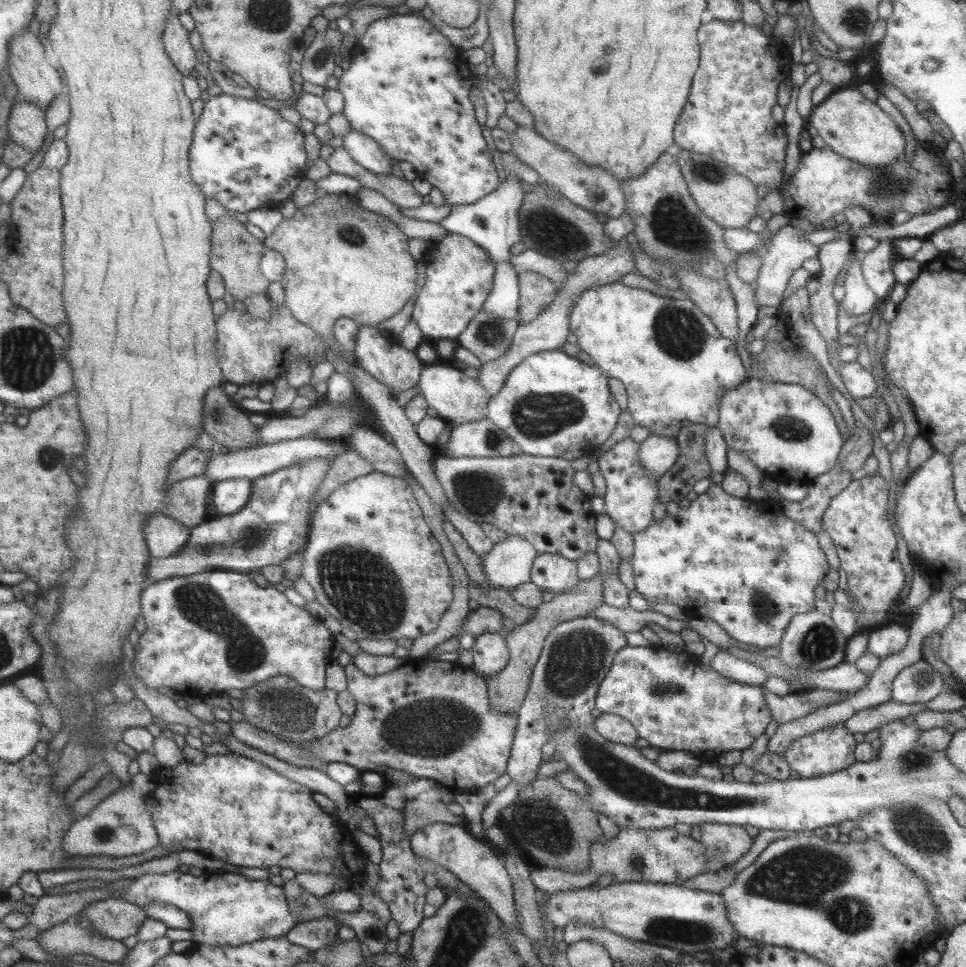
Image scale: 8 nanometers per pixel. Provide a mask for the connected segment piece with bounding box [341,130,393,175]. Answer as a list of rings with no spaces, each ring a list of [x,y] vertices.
[[[350,130],[342,137],[343,148],[351,159],[365,170],[373,174],[391,174],[391,158],[373,139]]]

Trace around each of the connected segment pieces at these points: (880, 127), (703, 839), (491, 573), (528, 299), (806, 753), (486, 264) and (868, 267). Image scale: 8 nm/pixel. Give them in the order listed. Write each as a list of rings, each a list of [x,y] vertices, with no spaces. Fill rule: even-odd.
[[[838,88],[821,104],[813,108],[809,125],[825,142],[826,149],[853,164],[867,168],[887,168],[893,160],[904,156],[904,136],[892,118],[879,109],[874,102],[864,98],[857,89]]]
[[[701,823],[699,842],[705,846],[707,871],[715,872],[745,855],[752,838],[741,826]]]
[[[507,535],[502,541],[496,542],[486,556],[479,556],[481,570],[491,588],[503,588],[511,592],[517,586],[530,582],[531,566],[538,552],[517,535]]]
[[[527,271],[518,275],[518,322],[529,322],[555,298],[556,283]]]
[[[838,722],[833,726],[822,728],[817,732],[811,732],[802,736],[800,739],[794,740],[789,748],[785,749],[782,754],[790,769],[797,772],[800,777],[813,778],[819,775],[829,774],[831,772],[843,770],[853,764],[853,749],[855,748],[855,739],[853,733],[849,732],[842,722]]]
[[[452,233],[444,235],[441,240],[429,243],[429,247],[425,252],[425,262],[425,284],[422,284],[421,290],[413,304],[411,317],[417,323],[423,336],[455,340],[467,326],[467,321],[482,308],[482,302],[487,298],[494,283],[494,268],[496,266],[491,261],[487,251],[472,240],[465,238],[465,236]]]
[[[879,241],[875,248],[861,255],[862,275],[867,286],[877,298],[883,300],[896,283],[892,273],[894,246],[889,241]]]

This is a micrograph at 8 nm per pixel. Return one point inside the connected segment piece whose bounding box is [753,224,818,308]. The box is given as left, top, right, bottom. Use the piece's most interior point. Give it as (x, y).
(787, 250)

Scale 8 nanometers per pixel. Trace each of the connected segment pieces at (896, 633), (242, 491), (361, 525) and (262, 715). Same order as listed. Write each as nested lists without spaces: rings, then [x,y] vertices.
[[[889,624],[880,630],[873,629],[867,638],[867,652],[879,659],[900,652],[908,640],[908,628],[899,624]]]
[[[245,478],[217,481],[211,488],[211,502],[217,515],[230,515],[244,507],[250,495],[250,480]]]
[[[372,470],[369,474],[358,476],[339,485],[325,500],[316,504],[309,518],[308,535],[302,551],[301,578],[313,588],[315,599],[323,606],[326,615],[331,615],[342,628],[350,629],[357,635],[357,639],[395,640],[396,642],[409,642],[423,634],[427,634],[435,627],[445,613],[445,609],[453,601],[452,577],[448,572],[444,556],[440,551],[440,544],[430,533],[421,509],[417,504],[415,495],[410,486],[401,478],[394,477],[379,471]]]
[[[285,675],[273,676],[244,691],[240,712],[245,722],[306,749],[311,739],[321,738],[337,727],[342,715],[336,704],[334,690],[323,687],[312,691]]]

